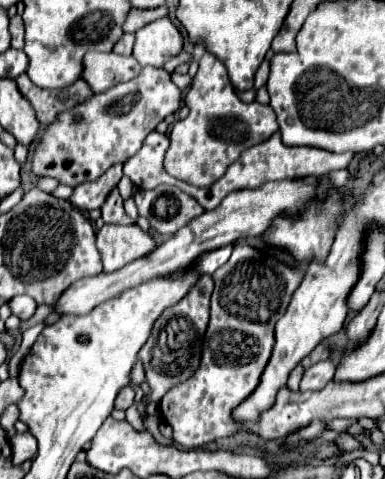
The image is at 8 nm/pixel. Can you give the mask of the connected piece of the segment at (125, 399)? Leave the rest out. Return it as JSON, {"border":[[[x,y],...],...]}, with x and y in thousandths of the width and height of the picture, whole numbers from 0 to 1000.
{"border":[[[319,810],[304,827],[304,839],[299,839],[299,852],[304,856],[330,856],[335,848],[345,848],[345,835],[351,835],[351,814],[345,810]]]}

